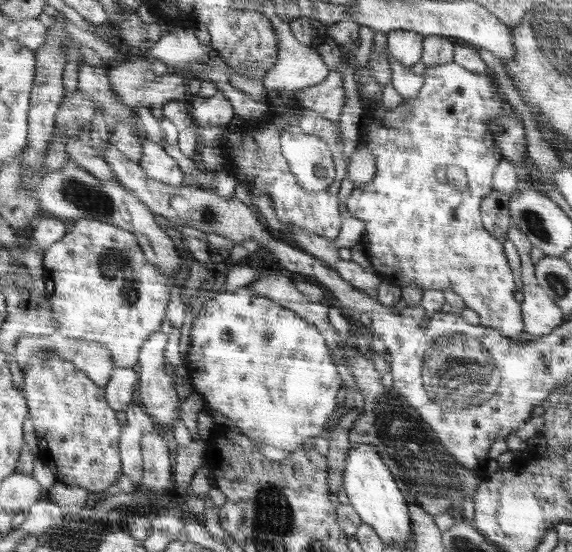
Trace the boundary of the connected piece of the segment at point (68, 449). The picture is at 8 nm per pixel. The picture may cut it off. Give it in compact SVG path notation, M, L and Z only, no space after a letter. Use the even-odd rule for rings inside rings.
M46 348L46 350L40 350L38 354L34 354L34 357L30 358L30 362L28 362L28 366L23 368L24 373L24 393L26 398L29 400L29 408L31 409L31 419L34 421L35 430L38 436L38 444L40 448L40 459L52 470L55 477L57 478L57 482L65 483L68 485L82 486L88 491L92 491L95 494L103 494L107 492L112 486L114 486L114 482L118 480L118 478L122 478L122 474L124 474L125 466L123 462L123 456L121 453L121 436L123 433L122 424L120 424L120 420L118 420L118 412L114 410L112 406L109 404L109 400L107 398L107 390L106 387L99 386L86 374L86 372L82 372L82 370L78 370L76 368L76 364L74 362L70 362L65 360L64 357L58 357L58 360L50 360L50 362L46 362L44 360L44 355L54 355L54 350L50 348Z

